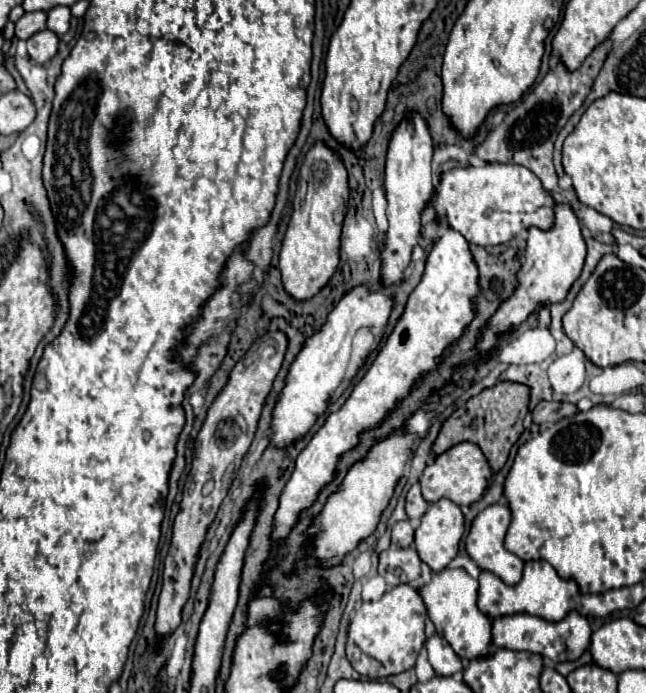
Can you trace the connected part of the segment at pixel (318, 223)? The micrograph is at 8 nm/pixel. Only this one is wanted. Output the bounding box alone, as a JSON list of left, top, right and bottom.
[279,141,349,299]

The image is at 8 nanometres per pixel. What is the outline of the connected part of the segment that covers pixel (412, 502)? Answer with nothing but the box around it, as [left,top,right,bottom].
[405,483,427,519]

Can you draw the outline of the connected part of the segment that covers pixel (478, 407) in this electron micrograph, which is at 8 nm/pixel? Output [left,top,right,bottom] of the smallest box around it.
[431,381,529,473]

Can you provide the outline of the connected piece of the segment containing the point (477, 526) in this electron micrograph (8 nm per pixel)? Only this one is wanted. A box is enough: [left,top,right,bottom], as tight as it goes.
[465,503,523,585]

